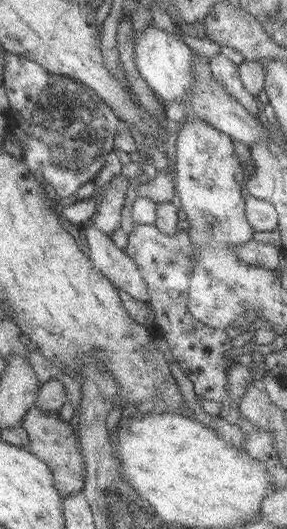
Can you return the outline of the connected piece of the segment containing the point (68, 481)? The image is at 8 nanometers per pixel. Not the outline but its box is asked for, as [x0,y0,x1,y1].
[20,405,86,495]

